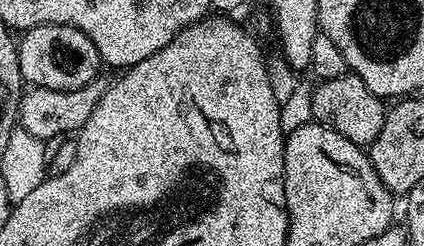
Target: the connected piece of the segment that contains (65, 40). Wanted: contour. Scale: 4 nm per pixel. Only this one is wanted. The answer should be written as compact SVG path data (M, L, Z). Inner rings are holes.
M43 23L32 27L19 36L16 52L21 80L32 87L73 91L92 82L102 70L100 54L98 49L94 49L94 41L70 25Z

